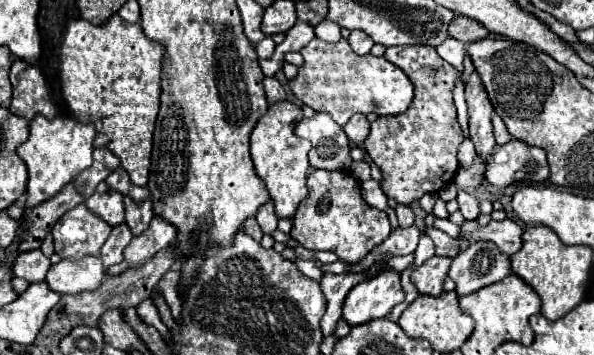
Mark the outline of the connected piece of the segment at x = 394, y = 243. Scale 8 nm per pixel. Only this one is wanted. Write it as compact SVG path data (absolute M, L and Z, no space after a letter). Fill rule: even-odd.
M408 226L408 228L396 228L392 230L392 234L378 244L378 248L374 248L362 262L348 266L346 272L366 272L372 264L380 262L380 260L390 260L394 256L406 256L412 254L418 246L420 236L424 236L426 230L420 230L418 226Z

